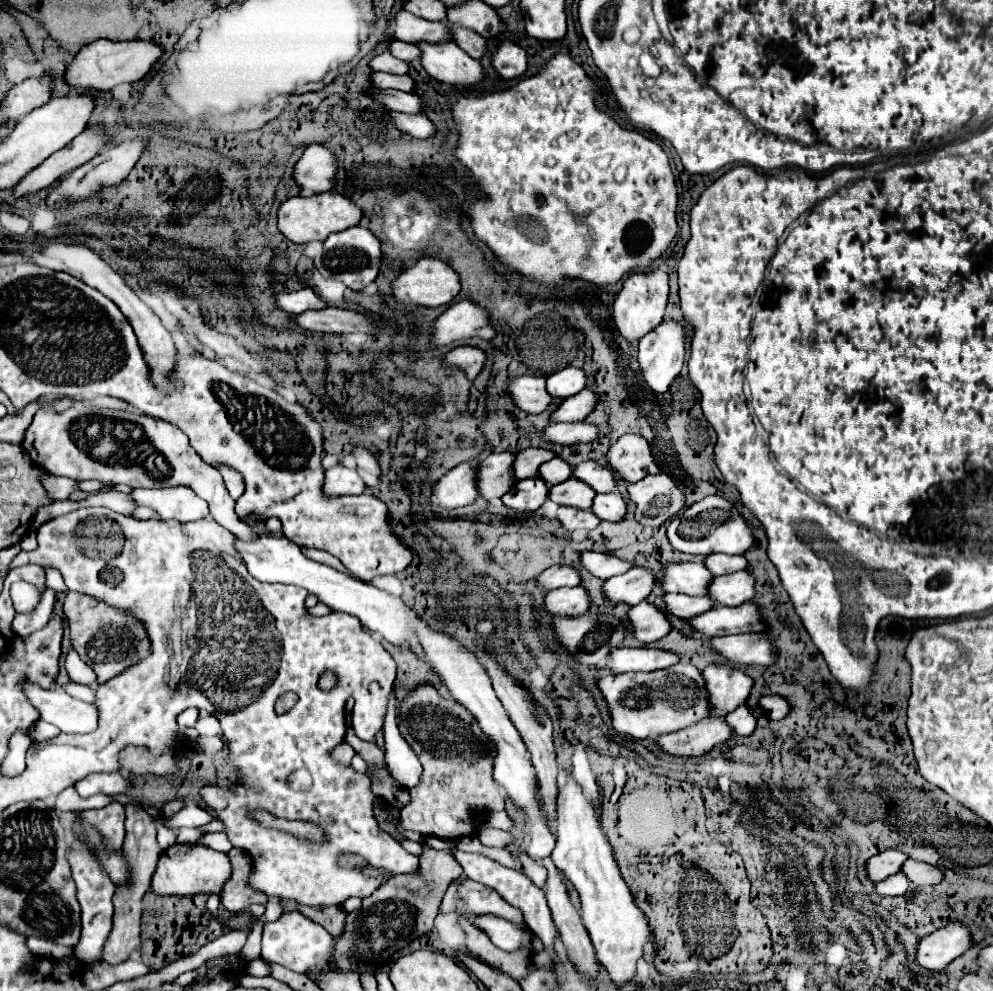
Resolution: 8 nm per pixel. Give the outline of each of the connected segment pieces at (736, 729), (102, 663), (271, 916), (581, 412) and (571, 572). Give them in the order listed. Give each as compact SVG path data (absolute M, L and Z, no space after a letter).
M744 704L740 706L740 710L734 710L732 714L728 714L726 722L728 726L732 726L734 736L748 736L756 728L756 718L758 718L758 710L748 708L748 704Z
M68 592L64 600L64 618L70 628L72 648L94 670L98 684L120 674L120 670L132 666L132 662L148 656L150 642L144 634L144 626L140 626L140 622L132 622L132 618L120 614L118 610L112 610L108 604L96 602L96 598Z
M274 896L268 898L266 910L264 913L264 917L265 919L267 919L268 922L276 921L282 915L282 906L280 902L281 902L280 898L276 898Z
M584 388L582 392L564 398L550 414L550 422L582 422L596 406L596 392Z
M552 566L552 568L546 568L538 578L536 578L536 586L550 592L550 590L556 590L556 588L562 588L562 586L578 586L580 584L580 576L574 568L570 566Z

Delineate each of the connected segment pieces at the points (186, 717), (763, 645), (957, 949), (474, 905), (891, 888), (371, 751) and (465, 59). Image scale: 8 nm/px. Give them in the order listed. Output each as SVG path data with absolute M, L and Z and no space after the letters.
M188 708L178 716L178 726L180 728L190 728L190 726L196 724L196 720L198 720L198 710L196 708Z
M762 632L738 634L738 636L718 636L710 638L710 646L720 652L730 664L760 664L770 666L776 662L776 654L772 654L772 642L764 638Z
M948 922L944 928L922 938L916 948L914 964L926 970L942 970L972 946L972 936L960 922Z
M466 880L460 886L460 912L468 914L500 914L502 918L508 918L510 922L524 922L520 918L520 910L514 906L508 906L500 894L494 890L488 890L484 884L476 884L472 880Z
M894 874L882 882L876 882L874 886L874 894L878 896L902 896L908 890L908 878L904 878L904 874Z
M348 728L348 732L346 732L346 742L364 758L364 762L366 764L372 764L374 768L382 768L384 764L384 752L376 746L376 742L364 742L364 740L360 740L356 734L354 734L354 730L352 728Z
M416 42L416 46L422 52L420 64L432 78L454 86L476 84L482 80L480 62L464 54L454 42Z

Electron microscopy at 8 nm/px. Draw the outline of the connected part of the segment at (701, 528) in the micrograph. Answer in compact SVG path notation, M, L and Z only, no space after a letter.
M708 496L684 508L680 514L676 514L676 518L670 520L670 526L666 528L666 536L674 546L674 550L694 556L708 556L714 552L744 554L744 550L748 550L748 546L752 544L750 526L744 522L738 510L732 508L730 502L720 496Z

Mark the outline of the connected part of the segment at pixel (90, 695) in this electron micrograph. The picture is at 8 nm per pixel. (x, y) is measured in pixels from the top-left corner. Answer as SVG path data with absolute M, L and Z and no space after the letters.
M68 682L62 686L64 692L68 692L72 698L82 700L82 702L92 702L94 700L94 690L86 684L76 684L76 682Z

